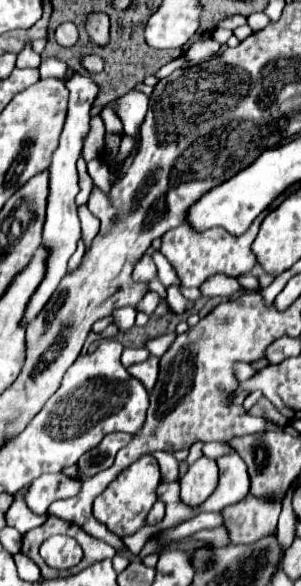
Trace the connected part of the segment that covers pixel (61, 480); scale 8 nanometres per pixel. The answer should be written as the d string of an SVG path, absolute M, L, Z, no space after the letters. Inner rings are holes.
M47 474L35 480L23 498L32 512L44 515L51 502L61 498L71 498L75 496L75 492L79 492L79 488L81 488L81 482L73 480L67 474Z

